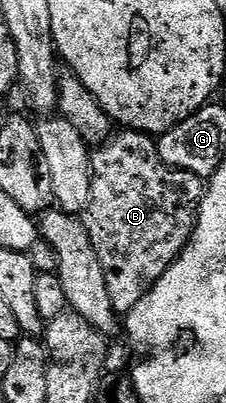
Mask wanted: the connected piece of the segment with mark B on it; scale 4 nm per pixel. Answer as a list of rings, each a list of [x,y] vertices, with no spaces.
[[[118,130],[92,152],[91,162],[91,197],[83,212],[83,222],[95,249],[95,257],[99,259],[103,281],[107,283],[107,297],[111,299],[118,316],[124,317],[131,309],[135,309],[135,305],[139,305],[139,301],[143,301],[155,281],[167,273],[169,266],[188,245],[197,223],[197,208],[201,206],[206,184],[195,173],[168,167],[161,160],[157,139],[146,135],[144,131]]]

